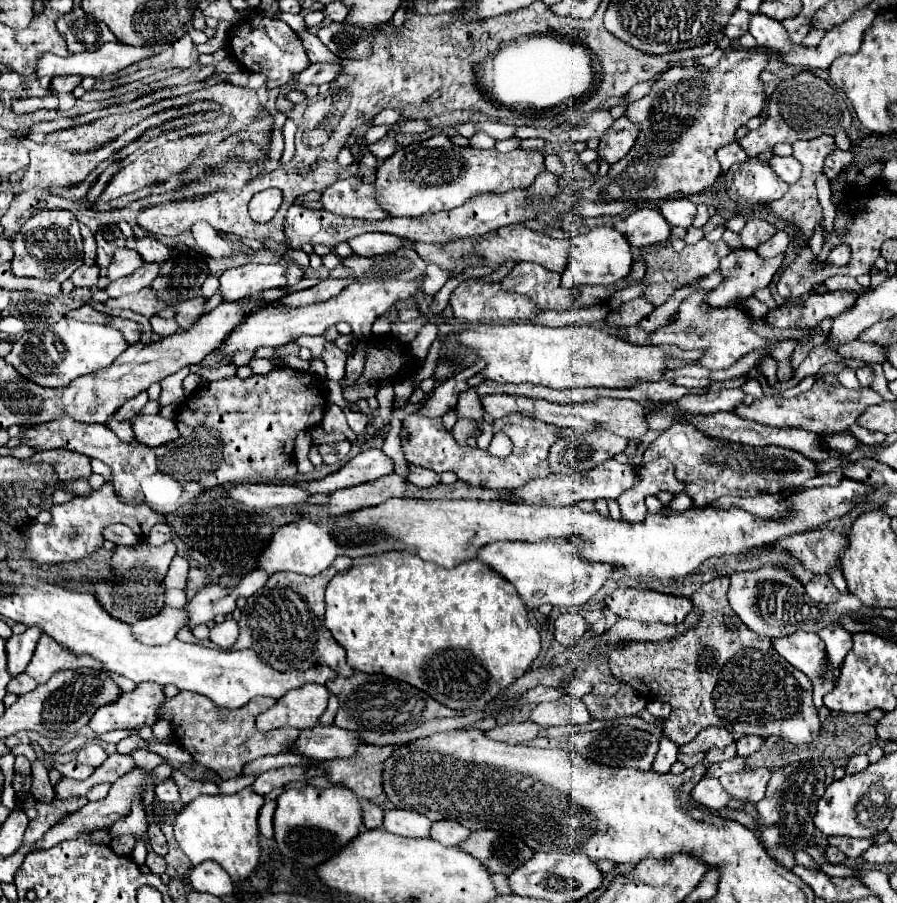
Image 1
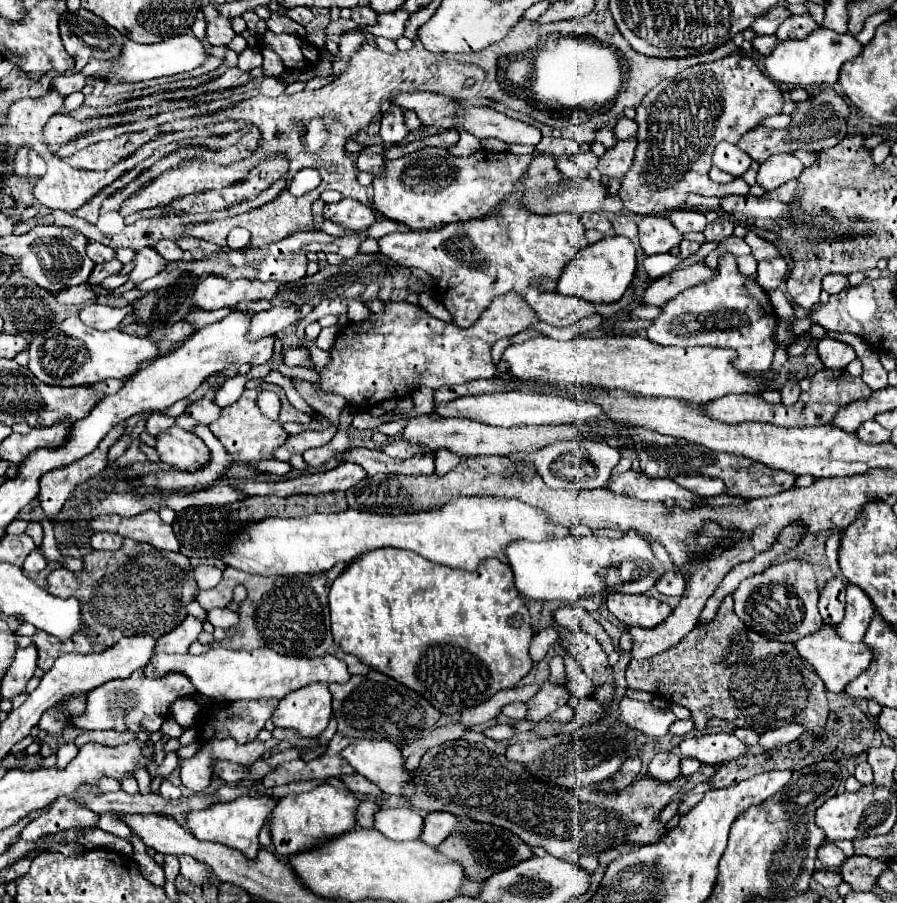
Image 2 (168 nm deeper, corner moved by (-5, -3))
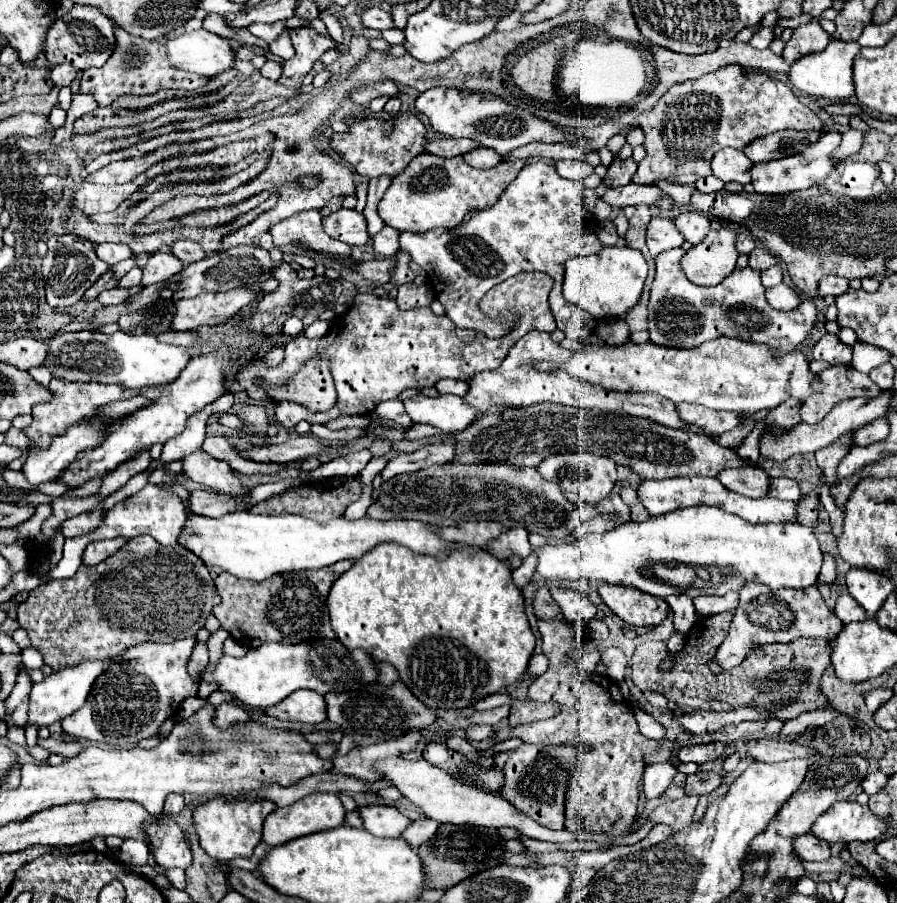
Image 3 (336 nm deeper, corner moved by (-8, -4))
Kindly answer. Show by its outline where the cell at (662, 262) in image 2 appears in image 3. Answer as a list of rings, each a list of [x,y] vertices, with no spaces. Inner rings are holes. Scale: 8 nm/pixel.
[[[673,248],[661,252],[655,258],[657,274],[649,298],[649,334],[653,344],[671,348],[693,348],[703,344],[705,340],[727,336],[745,342],[767,344],[773,350],[773,354],[781,358],[785,352],[799,348],[799,344],[811,332],[817,320],[813,300],[805,298],[799,304],[797,312],[779,312],[771,308],[771,304],[765,298],[765,286],[761,284],[759,270],[753,270],[751,266],[735,268],[717,286],[695,286],[681,272],[679,260],[683,258],[683,254],[683,248]]]

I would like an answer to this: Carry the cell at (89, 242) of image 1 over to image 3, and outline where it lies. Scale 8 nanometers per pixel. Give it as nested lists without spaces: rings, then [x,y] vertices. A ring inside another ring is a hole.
[[[97,244],[95,252],[109,266],[115,266],[117,262],[127,260],[129,256],[133,256],[133,252],[125,244]]]

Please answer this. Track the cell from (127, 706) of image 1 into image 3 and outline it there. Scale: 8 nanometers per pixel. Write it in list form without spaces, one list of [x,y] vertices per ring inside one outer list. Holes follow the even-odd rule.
[[[191,636],[171,644],[145,642],[129,648],[121,664],[97,678],[85,706],[61,720],[63,732],[119,748],[133,748],[139,740],[157,736],[161,724],[179,710],[181,702],[189,696],[197,696],[199,680],[191,678],[187,672],[187,662],[195,644],[197,638]]]

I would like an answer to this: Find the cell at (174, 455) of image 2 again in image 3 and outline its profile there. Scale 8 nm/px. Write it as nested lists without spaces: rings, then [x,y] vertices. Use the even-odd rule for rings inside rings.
[[[203,448],[187,454],[181,458],[183,474],[193,482],[213,488],[215,492],[227,492],[233,496],[243,494],[247,488],[233,476],[233,470],[225,460],[219,460],[205,452]]]

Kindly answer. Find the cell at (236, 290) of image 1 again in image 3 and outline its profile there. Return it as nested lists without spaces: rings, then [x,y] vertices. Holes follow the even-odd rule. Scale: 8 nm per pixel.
[[[235,288],[229,292],[203,292],[201,296],[195,298],[183,298],[177,300],[177,312],[173,318],[173,330],[195,330],[203,324],[219,324],[219,320],[227,320],[235,316],[241,308],[251,304],[257,298],[257,292],[251,288]]]

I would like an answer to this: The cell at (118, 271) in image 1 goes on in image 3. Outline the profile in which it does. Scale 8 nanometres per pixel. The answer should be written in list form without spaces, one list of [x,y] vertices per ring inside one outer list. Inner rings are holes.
[[[153,252],[149,256],[149,262],[143,268],[143,286],[165,282],[171,276],[179,274],[181,268],[183,268],[181,260],[177,260],[173,254],[169,254],[169,252]]]

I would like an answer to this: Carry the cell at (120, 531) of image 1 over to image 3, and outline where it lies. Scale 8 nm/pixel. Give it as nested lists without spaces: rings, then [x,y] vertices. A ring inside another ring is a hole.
[[[113,538],[113,540],[97,540],[91,542],[83,554],[83,564],[99,564],[103,560],[107,560],[109,556],[113,556],[119,548],[123,546],[123,540]]]

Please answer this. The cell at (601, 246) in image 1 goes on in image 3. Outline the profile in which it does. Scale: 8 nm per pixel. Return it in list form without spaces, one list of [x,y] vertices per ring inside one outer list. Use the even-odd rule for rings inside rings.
[[[607,246],[599,254],[585,258],[571,258],[567,262],[563,296],[569,302],[581,306],[593,318],[623,316],[641,298],[645,278],[647,278],[647,262],[641,252],[629,246]]]

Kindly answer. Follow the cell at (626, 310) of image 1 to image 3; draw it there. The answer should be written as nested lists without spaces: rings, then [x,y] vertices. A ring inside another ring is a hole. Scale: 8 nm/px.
[[[729,228],[711,230],[701,244],[683,256],[681,268],[689,282],[697,286],[717,286],[733,272],[737,256],[735,232]]]

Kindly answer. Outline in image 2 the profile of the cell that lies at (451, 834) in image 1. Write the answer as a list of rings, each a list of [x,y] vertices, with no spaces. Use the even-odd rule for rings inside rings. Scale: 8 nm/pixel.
[[[432,811],[424,817],[424,829],[420,839],[432,847],[438,847],[456,827],[456,817],[446,811]]]

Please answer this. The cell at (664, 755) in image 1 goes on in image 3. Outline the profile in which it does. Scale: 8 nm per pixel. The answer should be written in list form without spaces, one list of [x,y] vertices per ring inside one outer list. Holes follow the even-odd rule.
[[[667,762],[649,764],[643,772],[643,794],[647,798],[659,798],[677,776],[677,766]]]

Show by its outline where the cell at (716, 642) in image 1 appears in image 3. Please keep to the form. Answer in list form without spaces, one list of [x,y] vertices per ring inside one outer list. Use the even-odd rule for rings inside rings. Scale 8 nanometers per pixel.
[[[721,612],[715,616],[699,618],[697,624],[687,632],[687,640],[681,652],[675,652],[673,666],[669,672],[661,672],[661,662],[671,654],[661,640],[649,640],[635,648],[631,658],[631,680],[639,690],[657,690],[667,700],[675,702],[683,712],[701,710],[705,704],[717,700],[727,702],[733,708],[741,704],[753,704],[755,708],[765,708],[773,720],[793,720],[803,712],[817,708],[827,708],[829,700],[821,692],[821,676],[829,666],[829,646],[827,638],[799,638],[787,644],[763,644],[735,668],[727,672],[711,672],[709,662],[713,660],[717,648],[725,640],[733,612]]]

